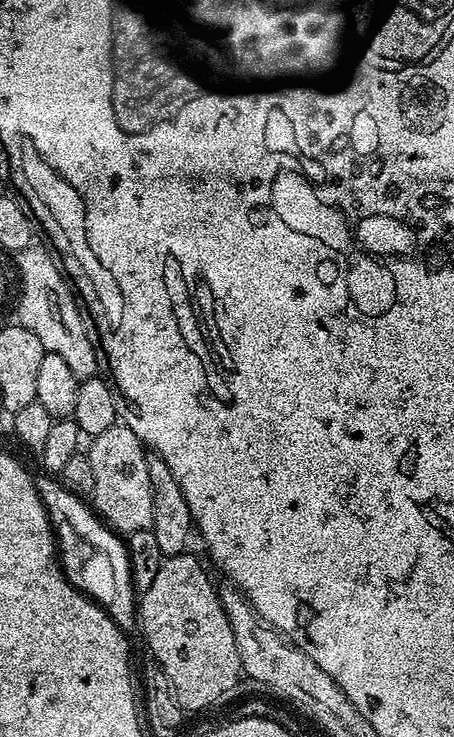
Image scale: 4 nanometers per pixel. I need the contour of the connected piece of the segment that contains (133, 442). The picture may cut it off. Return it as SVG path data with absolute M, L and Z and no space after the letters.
M118 422L110 430L91 437L86 455L94 469L94 495L91 507L109 528L120 534L151 528L154 518L154 494L150 490L149 453L128 425Z

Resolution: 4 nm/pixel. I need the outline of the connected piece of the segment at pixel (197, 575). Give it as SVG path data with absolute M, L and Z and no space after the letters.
M191 551L164 559L154 577L154 583L138 596L138 632L144 635L154 659L160 663L166 679L172 683L170 692L185 713L200 712L220 704L242 681L242 669L238 658L238 646L234 642L234 630L226 618L226 610L220 601L217 585L212 585L206 569L200 565Z

